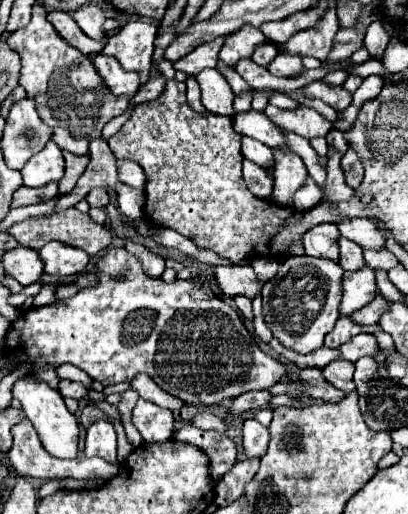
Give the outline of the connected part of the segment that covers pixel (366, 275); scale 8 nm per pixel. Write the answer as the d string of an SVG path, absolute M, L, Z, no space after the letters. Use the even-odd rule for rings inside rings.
M369 266L357 270L355 274L345 272L341 288L343 288L343 298L341 298L339 312L341 316L351 316L355 310L367 306L365 300L373 300L377 296L375 272Z

